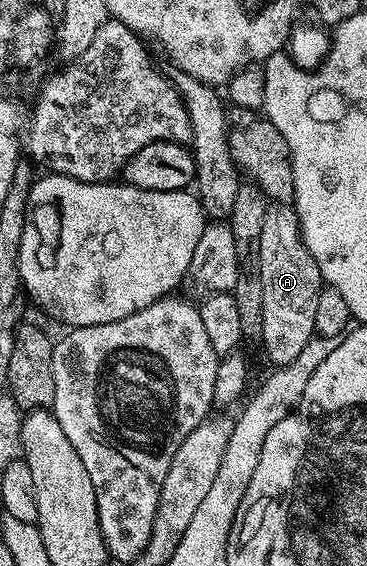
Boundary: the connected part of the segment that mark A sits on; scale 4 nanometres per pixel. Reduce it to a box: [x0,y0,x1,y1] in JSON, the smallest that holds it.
[259,203,325,365]

